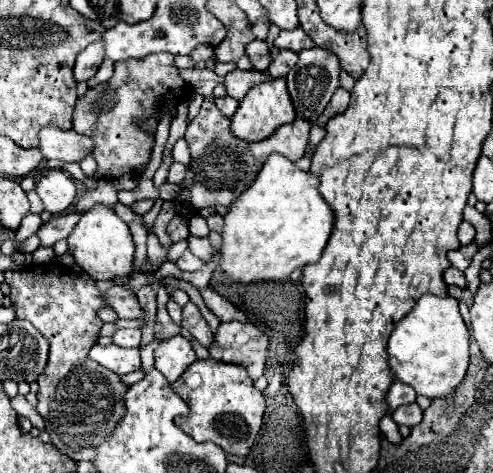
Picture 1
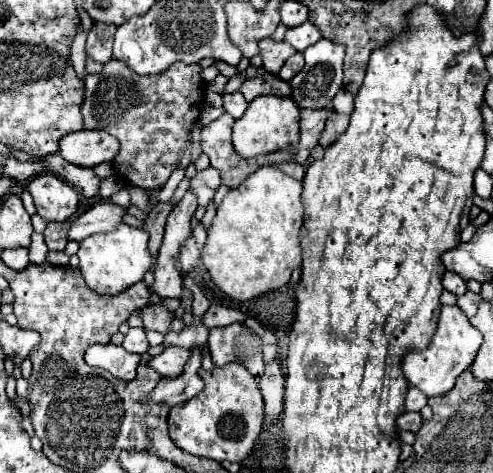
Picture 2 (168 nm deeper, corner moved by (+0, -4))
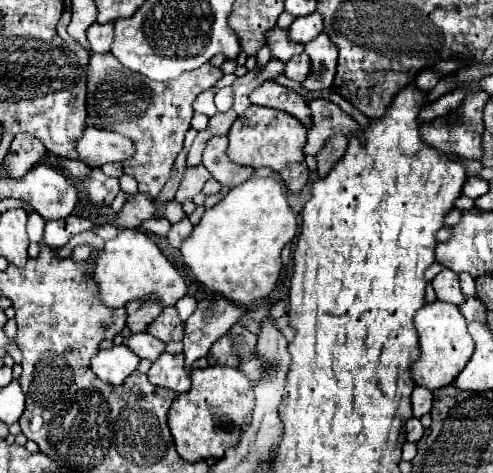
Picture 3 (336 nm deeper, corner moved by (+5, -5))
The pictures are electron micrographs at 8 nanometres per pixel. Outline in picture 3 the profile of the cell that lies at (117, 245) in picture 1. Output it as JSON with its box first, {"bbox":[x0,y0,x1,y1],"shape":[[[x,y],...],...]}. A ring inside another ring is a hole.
{"bbox":[86,229,186,307],"shape":[[[120,229],[112,241],[104,243],[102,251],[92,251],[86,259],[86,277],[96,281],[98,297],[106,307],[124,307],[132,299],[158,297],[162,305],[176,305],[186,295],[186,283],[180,273],[168,263],[156,243],[142,231]]]}

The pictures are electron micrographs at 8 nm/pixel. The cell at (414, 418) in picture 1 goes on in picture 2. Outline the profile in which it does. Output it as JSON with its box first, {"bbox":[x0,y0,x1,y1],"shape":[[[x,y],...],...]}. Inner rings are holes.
{"bbox":[397,412,423,434],"shape":[[[405,412],[405,414],[399,416],[397,424],[399,424],[401,430],[409,430],[409,432],[417,434],[419,428],[421,428],[421,424],[423,424],[423,418],[421,418],[419,412]]]}

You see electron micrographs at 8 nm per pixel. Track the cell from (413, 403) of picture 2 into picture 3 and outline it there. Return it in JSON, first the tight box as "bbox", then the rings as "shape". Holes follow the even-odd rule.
{"bbox":[412,387,432,417],"shape":[[[416,387],[412,393],[412,409],[414,409],[414,417],[422,417],[424,413],[430,413],[432,391],[428,391],[424,387]]]}

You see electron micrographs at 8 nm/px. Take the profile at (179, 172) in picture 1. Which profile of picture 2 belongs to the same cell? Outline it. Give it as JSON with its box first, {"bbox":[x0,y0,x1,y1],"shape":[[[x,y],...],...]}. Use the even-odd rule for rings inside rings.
{"bbox":[191,168,221,206],"shape":[[[207,168],[203,172],[197,172],[191,178],[191,192],[197,194],[197,200],[201,206],[207,206],[209,200],[213,198],[213,194],[217,192],[221,180],[219,180],[219,172],[215,172],[215,168]]]}

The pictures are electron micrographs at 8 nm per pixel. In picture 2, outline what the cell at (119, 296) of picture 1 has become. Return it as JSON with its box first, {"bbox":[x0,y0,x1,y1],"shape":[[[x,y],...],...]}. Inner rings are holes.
{"bbox":[141,304,173,334],"shape":[[[155,304],[141,310],[141,320],[145,330],[157,330],[161,334],[167,334],[173,322],[173,312],[163,304]]]}

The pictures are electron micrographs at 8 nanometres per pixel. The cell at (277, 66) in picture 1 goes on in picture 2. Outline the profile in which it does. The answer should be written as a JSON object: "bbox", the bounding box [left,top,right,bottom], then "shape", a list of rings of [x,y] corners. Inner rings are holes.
{"bbox":[279,52,305,82],"shape":[[[297,52],[295,56],[291,56],[291,58],[283,64],[283,68],[279,70],[279,78],[283,78],[285,82],[291,82],[291,80],[293,80],[293,76],[295,76],[297,72],[301,72],[303,64],[305,64],[303,54],[299,54],[299,52]]]}

